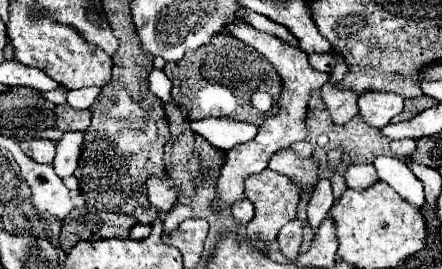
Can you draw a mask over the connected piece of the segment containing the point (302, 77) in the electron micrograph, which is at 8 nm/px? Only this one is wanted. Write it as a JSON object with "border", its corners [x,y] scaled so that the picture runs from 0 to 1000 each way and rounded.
{"border":[[[529,78],[525,93],[516,93],[507,108],[507,123],[520,123],[529,138],[538,138],[548,160],[575,175],[584,197],[593,197],[611,234],[615,249],[629,264],[633,294],[638,294],[638,353],[629,368],[629,420],[606,435],[588,480],[584,480],[584,502],[552,532],[552,539],[534,539],[525,546],[525,561],[511,561],[511,606],[498,636],[498,665],[493,665],[493,732],[502,747],[502,762],[520,762],[538,740],[552,740],[552,710],[548,710],[548,680],[561,651],[570,643],[588,643],[593,628],[602,628],[611,584],[633,561],[633,554],[647,554],[656,546],[661,532],[670,524],[683,524],[692,509],[692,413],[697,413],[697,375],[701,375],[701,353],[706,338],[719,338],[729,331],[729,316],[738,309],[742,279],[747,271],[733,271],[733,264],[715,264],[701,234],[697,234],[697,204],[688,190],[674,190],[656,167],[647,167],[643,152],[606,130],[606,123],[593,123],[593,115],[579,115],[570,93],[552,86],[552,78]]]}

